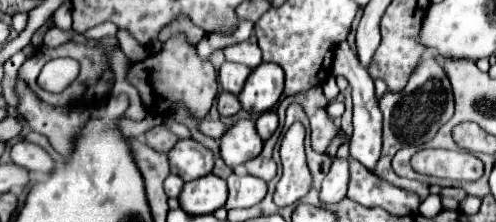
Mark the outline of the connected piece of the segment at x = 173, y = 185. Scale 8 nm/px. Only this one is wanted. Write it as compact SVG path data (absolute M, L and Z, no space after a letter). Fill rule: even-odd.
M168 175L164 181L164 191L168 197L178 197L182 191L182 185L184 185L184 181L178 175Z

